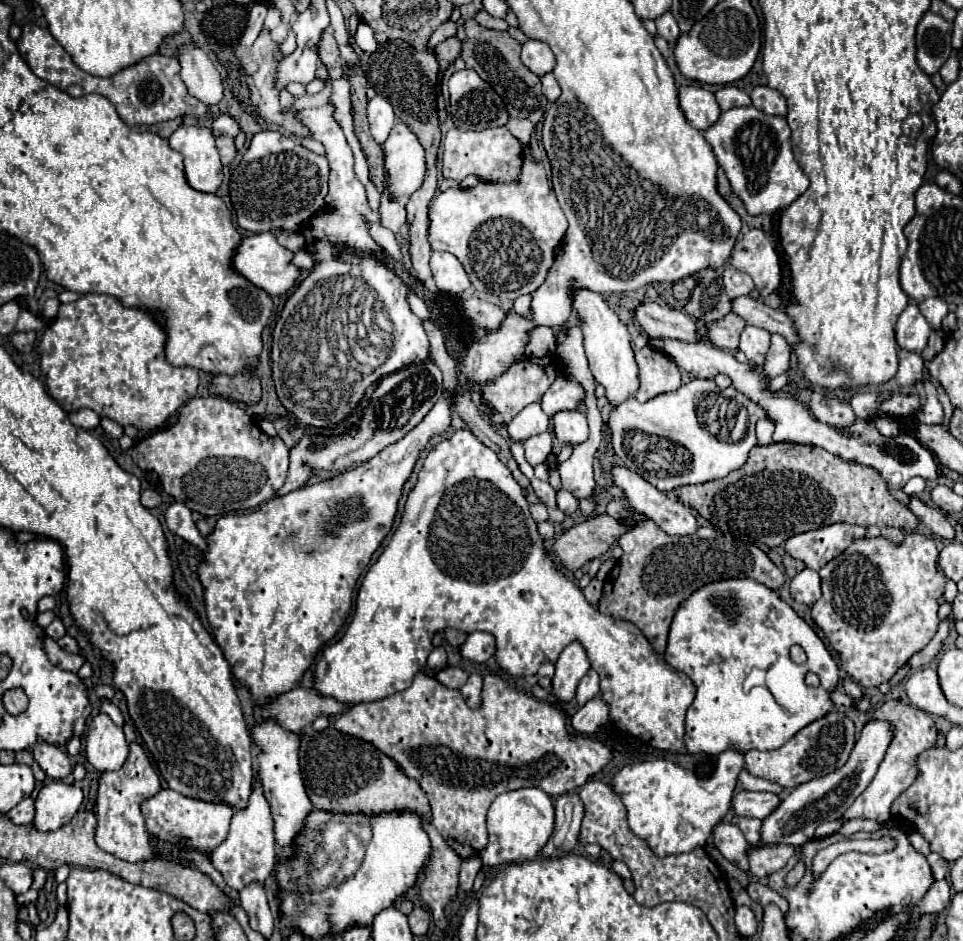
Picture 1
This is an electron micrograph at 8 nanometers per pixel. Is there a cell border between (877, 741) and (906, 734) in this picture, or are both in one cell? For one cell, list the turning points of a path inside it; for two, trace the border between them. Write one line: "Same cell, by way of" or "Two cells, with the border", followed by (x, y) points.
Two cells, with the border (862, 794), (875, 778), (889, 745), (891, 745), (896, 737), (892, 722), (875, 719)

